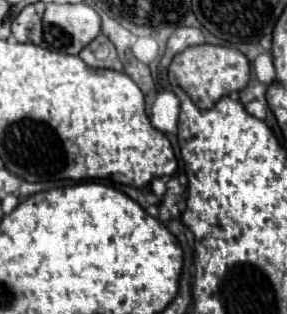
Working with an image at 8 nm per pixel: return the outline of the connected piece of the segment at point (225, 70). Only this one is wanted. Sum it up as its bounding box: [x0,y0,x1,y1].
[168,43,250,109]

